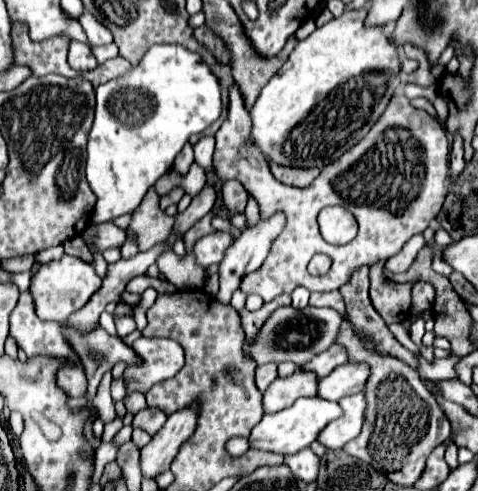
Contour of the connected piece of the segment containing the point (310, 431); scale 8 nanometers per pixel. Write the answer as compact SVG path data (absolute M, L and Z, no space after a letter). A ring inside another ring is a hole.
M317 396L299 398L299 400L295 400L293 406L285 408L277 414L265 414L261 418L261 422L249 434L249 448L263 450L263 452L275 452L281 456L297 454L299 450L307 448L317 438L317 434L325 428L325 424L329 424L331 420L335 420L339 416L341 416L341 408L337 402L327 402Z

